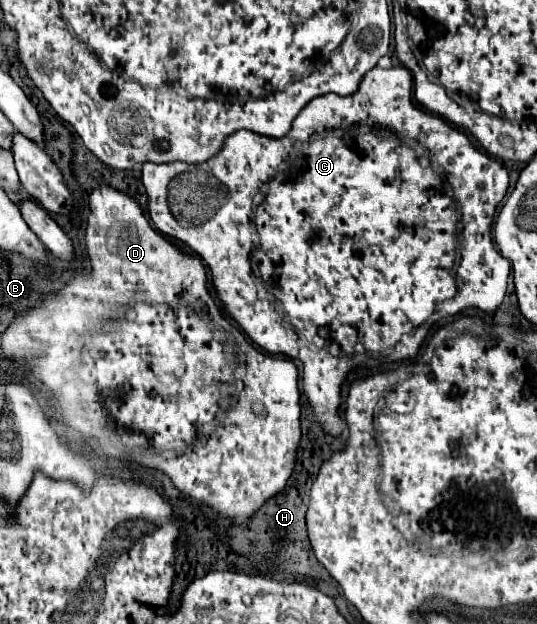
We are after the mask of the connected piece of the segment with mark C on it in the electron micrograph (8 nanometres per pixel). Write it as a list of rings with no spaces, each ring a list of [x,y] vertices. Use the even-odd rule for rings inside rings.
[[[373,67],[361,79],[361,85],[355,91],[355,95],[341,97],[341,95],[335,95],[335,93],[327,93],[327,95],[315,97],[311,103],[307,103],[299,111],[297,119],[293,121],[293,127],[281,139],[269,139],[269,137],[263,137],[263,135],[253,135],[253,131],[237,131],[237,133],[229,135],[223,141],[223,147],[221,147],[221,151],[217,155],[213,155],[211,159],[207,159],[203,163],[197,163],[197,165],[195,163],[191,165],[191,163],[185,163],[185,161],[173,161],[173,163],[165,163],[165,165],[145,163],[141,167],[141,183],[143,183],[145,193],[147,193],[147,211],[149,211],[151,219],[153,219],[153,225],[157,227],[157,231],[161,231],[165,237],[171,237],[171,239],[187,245],[209,267],[215,293],[217,293],[217,297],[221,301],[223,315],[233,319],[243,329],[243,333],[249,335],[251,341],[257,343],[263,351],[267,351],[271,355],[287,355],[287,357],[303,361],[303,393],[305,393],[305,397],[307,397],[307,401],[309,401],[309,405],[313,409],[315,421],[331,437],[339,437],[343,433],[343,429],[345,429],[345,423],[339,417],[339,407],[341,407],[341,385],[345,383],[347,375],[358,366],[368,369],[377,366],[377,363],[374,363],[374,359],[363,360],[362,355],[359,355],[359,353],[364,353],[367,350],[377,352],[381,349],[381,343],[383,342],[389,347],[395,345],[391,349],[391,355],[388,358],[389,362],[413,360],[416,358],[419,348],[429,332],[428,325],[423,323],[437,311],[439,303],[443,303],[447,299],[453,299],[461,307],[459,311],[463,311],[463,309],[479,309],[483,313],[493,315],[499,309],[499,305],[501,305],[503,297],[505,297],[507,277],[509,277],[511,265],[509,265],[509,261],[505,257],[502,257],[497,252],[494,240],[491,239],[491,231],[493,231],[491,227],[493,227],[497,205],[503,201],[503,197],[505,197],[505,193],[509,189],[509,173],[507,173],[507,169],[503,167],[501,161],[497,161],[495,157],[489,157],[487,153],[481,153],[461,129],[449,125],[441,117],[435,117],[435,115],[425,113],[419,107],[415,107],[415,103],[413,103],[413,79],[411,79],[411,73],[405,67],[391,67],[391,69]],[[421,141],[423,147],[427,149],[427,157],[435,157],[439,161],[439,167],[445,169],[447,179],[451,179],[453,195],[441,195],[441,189],[445,185],[441,173],[433,169],[431,159],[421,157],[417,147],[413,147],[413,145],[419,145]],[[265,183],[267,183],[267,191],[265,191],[263,203],[257,205],[257,191]],[[457,203],[461,205],[461,215],[463,215],[463,225],[465,227],[463,227],[463,233],[459,235],[459,241],[463,245],[463,253],[461,253],[461,261],[459,261],[459,267],[457,267],[457,279],[453,279],[453,259],[457,259]],[[251,251],[253,251],[253,263],[255,263],[257,277],[261,277],[261,283],[263,283],[265,291],[273,297],[275,305],[279,309],[283,309],[285,315],[275,311],[273,301],[259,297],[259,291],[261,291],[259,285],[261,283],[253,275],[253,269],[251,269]],[[317,341],[321,341],[321,345],[331,355],[325,349],[311,349],[309,347],[309,343],[315,345]]]

